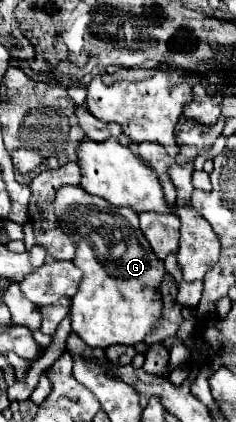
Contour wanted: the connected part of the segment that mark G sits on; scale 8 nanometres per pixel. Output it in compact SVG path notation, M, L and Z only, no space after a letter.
M63 187L55 199L55 215L69 237L75 239L77 255L73 261L85 273L77 295L71 299L71 329L93 349L141 343L163 319L159 285L165 267L145 241L137 213L111 207L81 187Z

